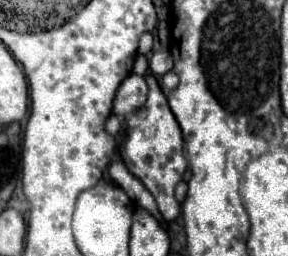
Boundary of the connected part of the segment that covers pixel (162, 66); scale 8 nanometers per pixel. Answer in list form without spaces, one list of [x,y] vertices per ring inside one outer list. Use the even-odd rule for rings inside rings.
[[[161,49],[157,53],[153,53],[151,61],[149,61],[149,69],[153,75],[165,75],[167,71],[173,69],[173,59],[171,53],[167,49]]]

